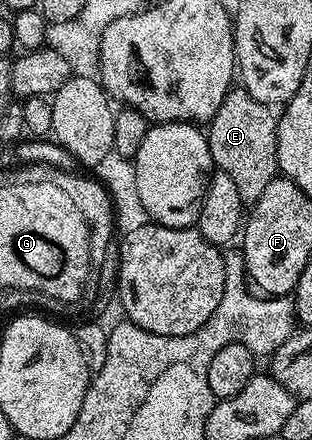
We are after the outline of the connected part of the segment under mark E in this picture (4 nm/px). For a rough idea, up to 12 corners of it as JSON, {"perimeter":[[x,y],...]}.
{"perimeter":[[230,87],[207,124],[213,166],[252,205],[278,178],[274,108]]}

